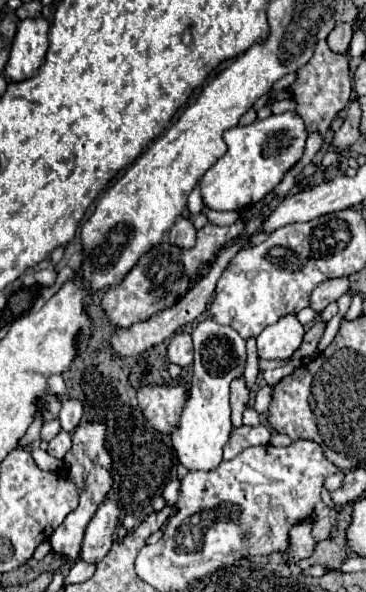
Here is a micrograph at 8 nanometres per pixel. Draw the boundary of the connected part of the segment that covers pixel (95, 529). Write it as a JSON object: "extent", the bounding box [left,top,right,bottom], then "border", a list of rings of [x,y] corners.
{"extent":[81,501,119,565],"border":[[[103,501],[93,519],[87,525],[83,547],[81,547],[81,559],[85,563],[97,565],[111,549],[113,545],[113,533],[119,523],[119,507],[113,501]]]}

